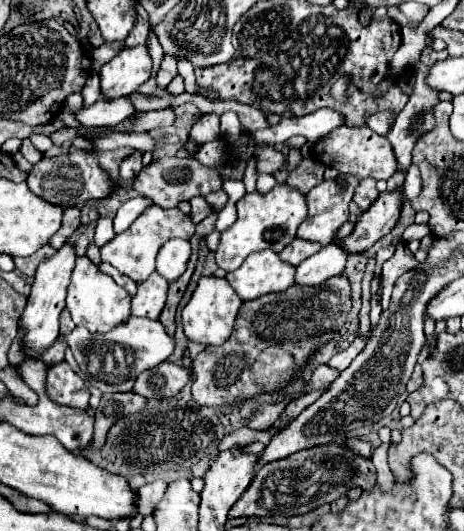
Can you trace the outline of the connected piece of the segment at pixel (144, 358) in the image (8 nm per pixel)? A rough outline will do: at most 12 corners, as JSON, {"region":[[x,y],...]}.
{"region":[[131,316],[107,334],[65,336],[85,380],[129,392],[165,362],[175,338],[159,320]]}

